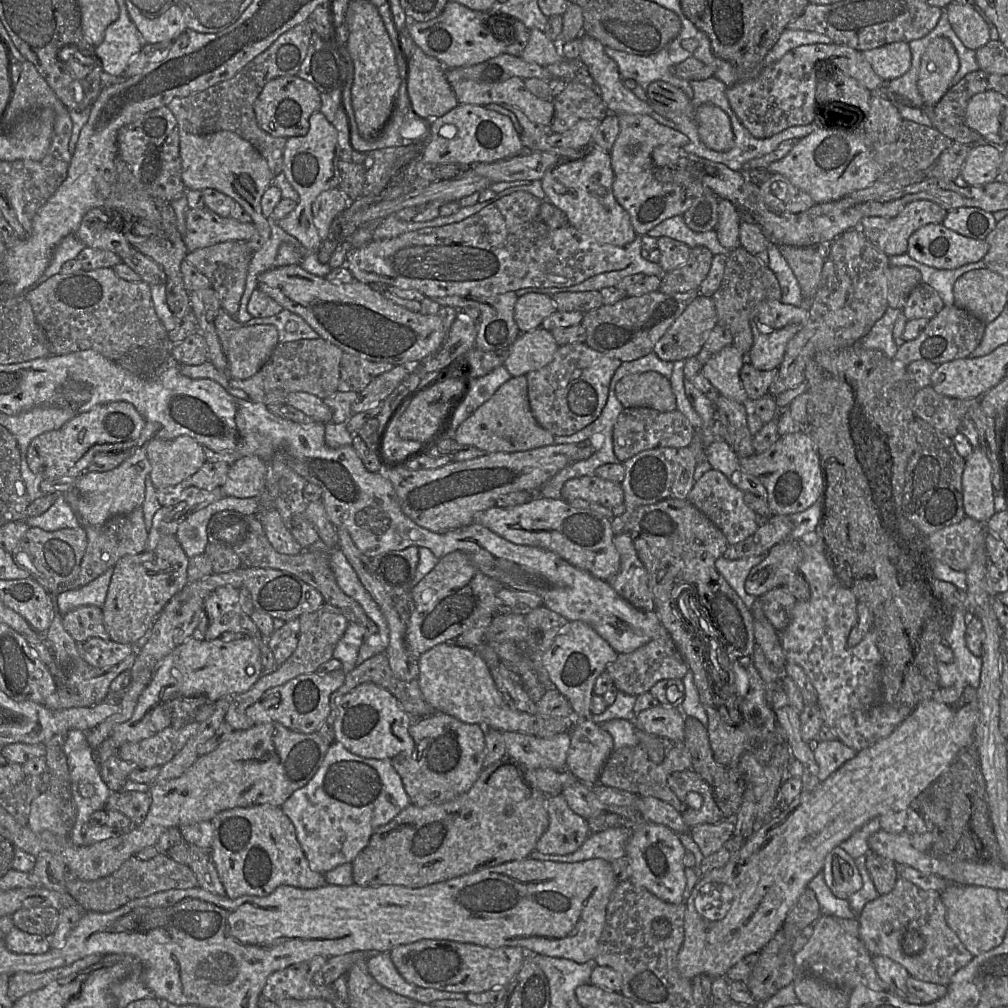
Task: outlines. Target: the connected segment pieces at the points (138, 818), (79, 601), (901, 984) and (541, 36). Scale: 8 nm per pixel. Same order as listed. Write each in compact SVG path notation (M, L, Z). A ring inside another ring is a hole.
M115 791L110 794L104 809L121 812L131 820L132 826L136 826L146 818L151 801L150 791Z
M109 568L90 583L58 594L54 600L59 613L63 616L75 608L87 605L102 608L105 603L112 575L113 568Z
M873 956L874 967L880 979L886 984L886 990L910 1004L922 1004L920 998L907 988L910 974L899 963L886 956Z
M537 28L530 29L529 39L521 58L530 63L546 67L549 64L564 59L560 52L560 45L550 40L544 32Z

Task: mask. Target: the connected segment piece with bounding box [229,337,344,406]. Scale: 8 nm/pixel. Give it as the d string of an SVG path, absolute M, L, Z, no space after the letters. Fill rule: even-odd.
M323 338L278 343L269 359L252 377L231 379L231 387L241 389L252 402L264 405L284 404L289 393L306 392L325 399L338 391L343 351Z

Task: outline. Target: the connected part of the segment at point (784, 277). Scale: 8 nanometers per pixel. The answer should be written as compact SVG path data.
M768 243L767 252L768 267L775 274L781 289L780 301L794 306L803 305L805 302L798 281L780 253L779 246Z

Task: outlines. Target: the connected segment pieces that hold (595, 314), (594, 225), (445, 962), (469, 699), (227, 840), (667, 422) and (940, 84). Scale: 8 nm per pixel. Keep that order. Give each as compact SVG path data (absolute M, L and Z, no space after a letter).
M698 290L674 294L654 291L642 296L625 297L615 304L586 312L581 322L586 331L585 344L622 362L644 357L653 351L657 341L699 295Z
M591 142L580 159L559 158L541 179L547 200L559 208L573 226L601 246L625 247L636 238L630 217L614 197L610 153Z
M422 939L391 949L390 957L400 975L411 984L455 993L480 993L504 988L516 976L527 956L521 947L489 948L451 940Z
M454 642L432 647L419 656L418 682L424 699L436 712L468 724L537 736L537 715L520 712L505 702L485 661L473 649L458 646Z
M236 807L218 813L211 823L211 857L228 898L265 897L280 885L313 889L326 884L324 875L310 868L296 837L295 827L281 807Z
M647 407L624 408L613 428L613 451L621 463L634 455L658 447L688 447L694 439L695 428L679 410L660 412Z
M946 37L934 38L925 49L918 74L917 86L924 106L933 107L950 88L959 70L959 57Z

